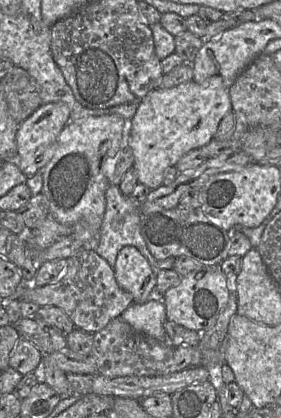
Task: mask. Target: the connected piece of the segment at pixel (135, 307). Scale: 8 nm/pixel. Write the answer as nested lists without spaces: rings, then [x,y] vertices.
[[[149,299],[144,303],[133,302],[120,315],[136,332],[158,341],[166,341],[164,328],[166,309],[163,300]]]

